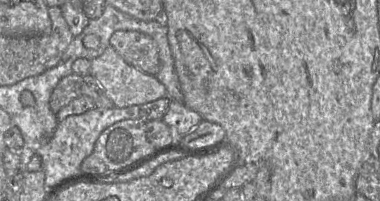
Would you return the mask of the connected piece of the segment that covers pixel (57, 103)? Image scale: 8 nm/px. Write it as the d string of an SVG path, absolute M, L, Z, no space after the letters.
M72 73L62 78L54 88L49 101L50 109L57 114L64 106L80 96L92 98L96 108L115 107L92 75L81 76Z

